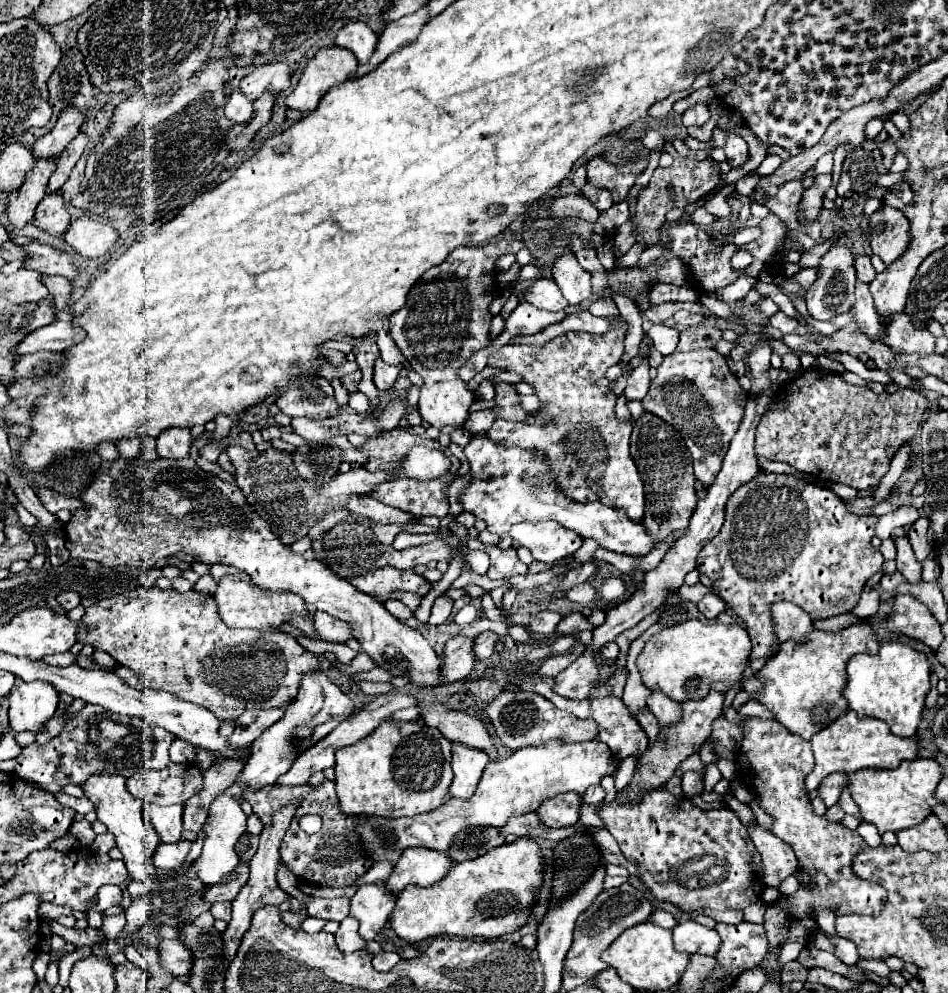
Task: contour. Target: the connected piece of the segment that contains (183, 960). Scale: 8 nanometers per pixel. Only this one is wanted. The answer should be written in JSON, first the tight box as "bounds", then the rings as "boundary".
{"bounds":[159,941,191,977],"boundary":[[[167,941],[159,945],[159,965],[175,977],[187,975],[191,969],[191,951],[179,941]]]}

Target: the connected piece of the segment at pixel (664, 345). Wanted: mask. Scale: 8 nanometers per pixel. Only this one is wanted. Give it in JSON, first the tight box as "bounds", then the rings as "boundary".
{"bounds":[647,325,679,355],"boundary":[[[653,325],[647,335],[653,339],[653,347],[661,353],[661,355],[669,355],[671,351],[675,351],[677,341],[679,341],[679,333],[673,327],[667,325]]]}

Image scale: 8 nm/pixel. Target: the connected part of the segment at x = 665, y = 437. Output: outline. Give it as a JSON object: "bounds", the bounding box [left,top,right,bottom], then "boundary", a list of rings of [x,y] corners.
{"bounds":[631,411,697,543],"boundary":[[[643,411],[643,415],[633,423],[631,455],[645,483],[647,507],[645,507],[643,525],[659,543],[671,531],[677,531],[675,537],[681,537],[683,531],[687,529],[689,517],[697,507],[697,495],[693,487],[695,483],[693,465],[691,465],[691,455],[683,443],[683,437],[667,421],[659,419],[657,415],[651,415],[649,411]]]}

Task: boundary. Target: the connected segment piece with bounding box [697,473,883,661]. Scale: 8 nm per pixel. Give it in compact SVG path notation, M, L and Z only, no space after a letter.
M759 473L751 483L739 487L725 507L725 523L715 539L699 553L697 571L707 575L719 597L745 621L753 643L751 661L769 659L777 653L779 641L773 633L771 605L791 601L799 605L811 619L827 619L849 613L865 587L865 581L881 571L883 555L871 545L877 519L873 515L853 515L847 505L827 487L819 487L799 479L797 475Z

